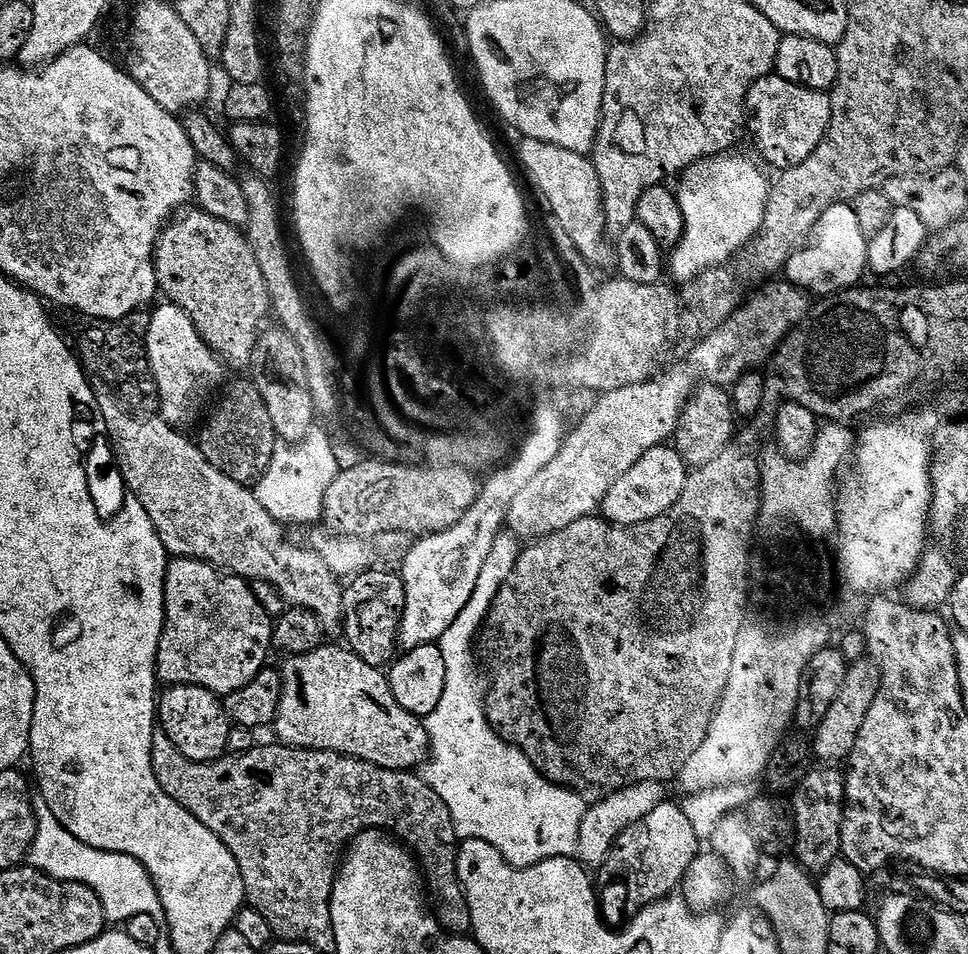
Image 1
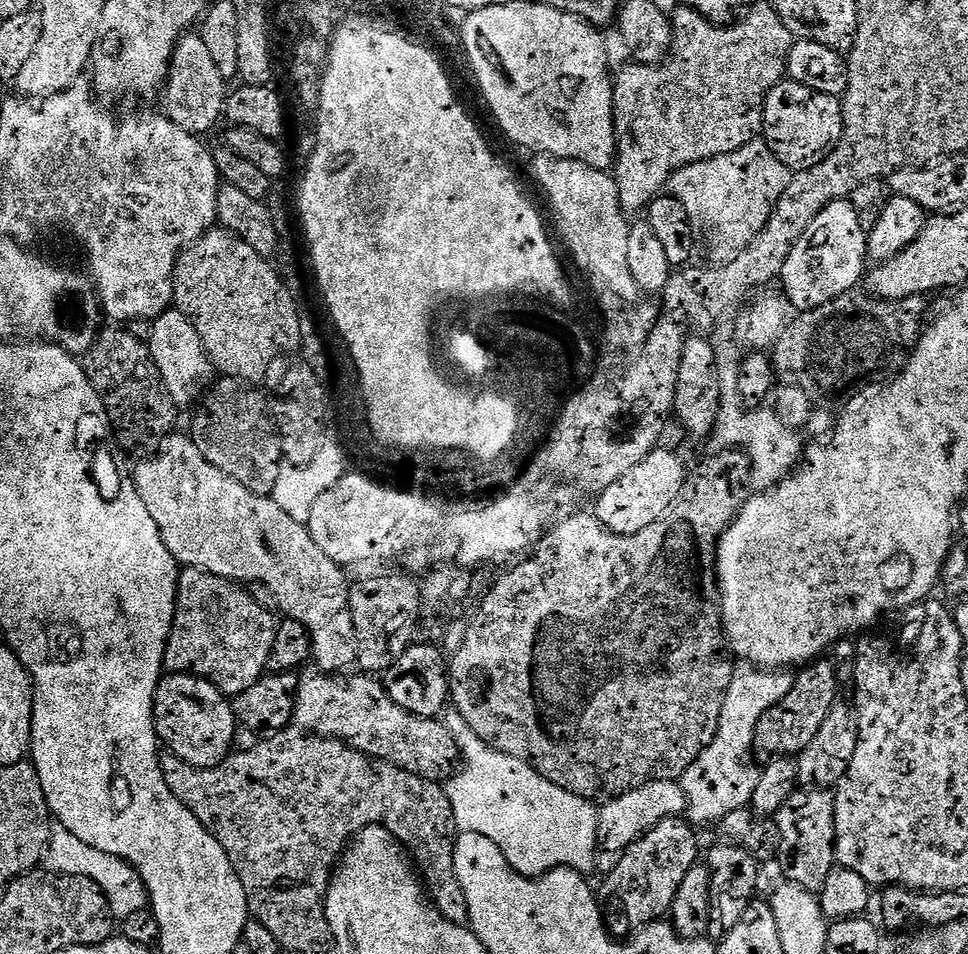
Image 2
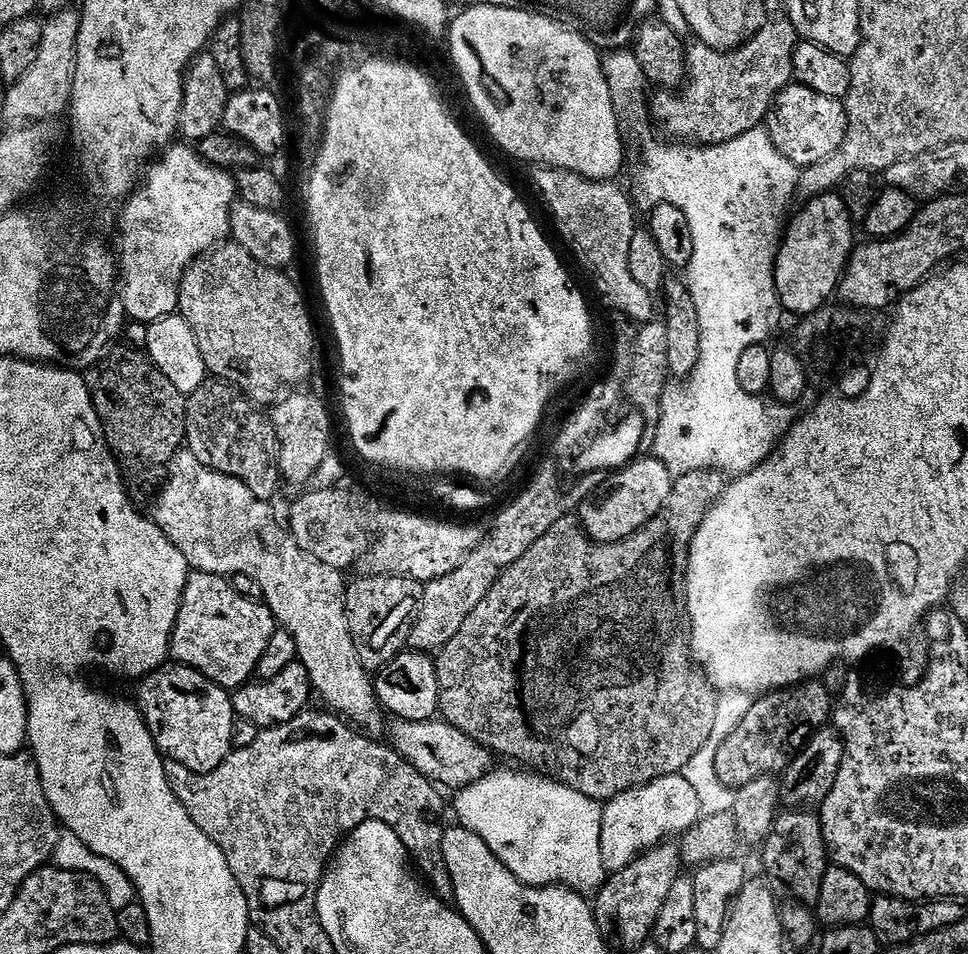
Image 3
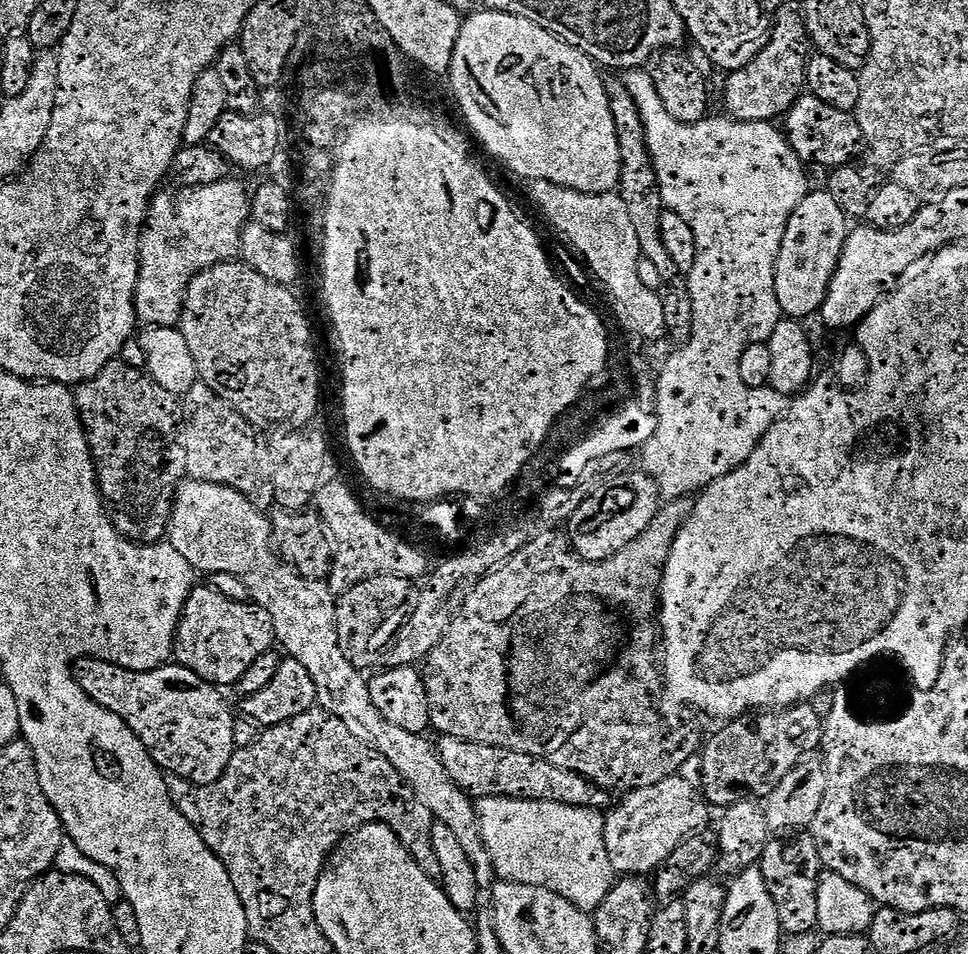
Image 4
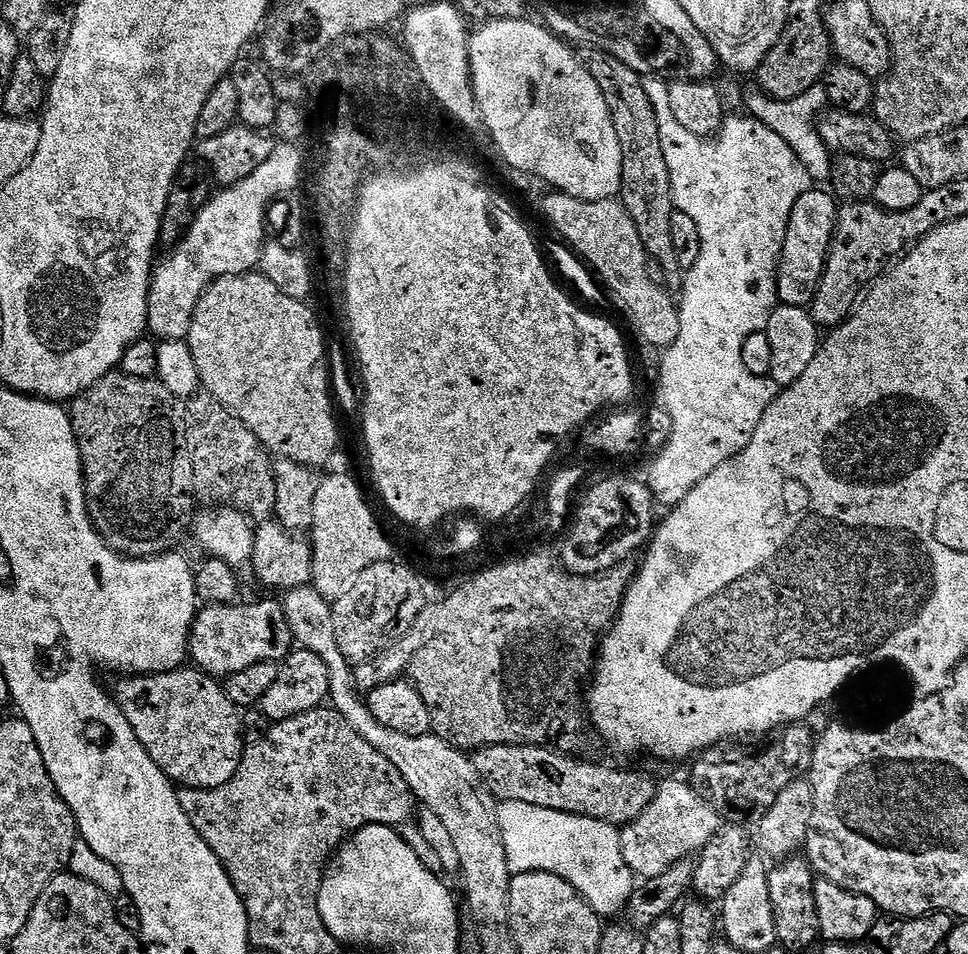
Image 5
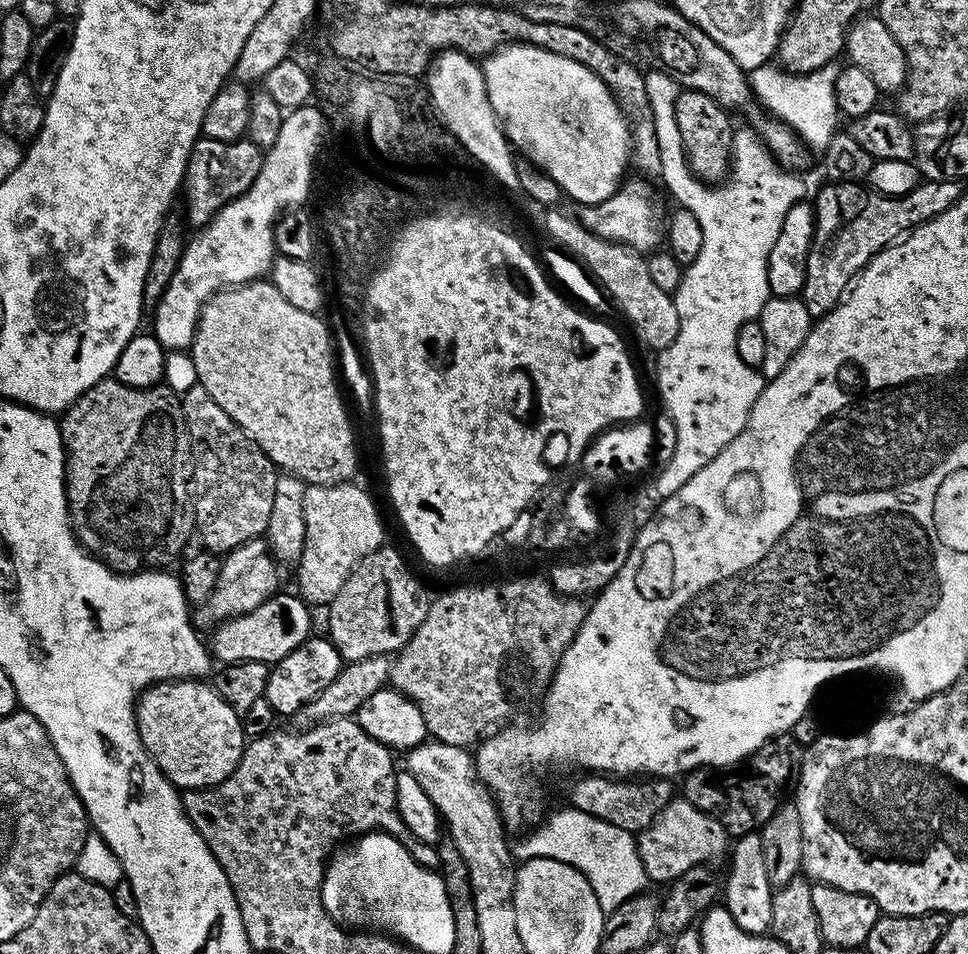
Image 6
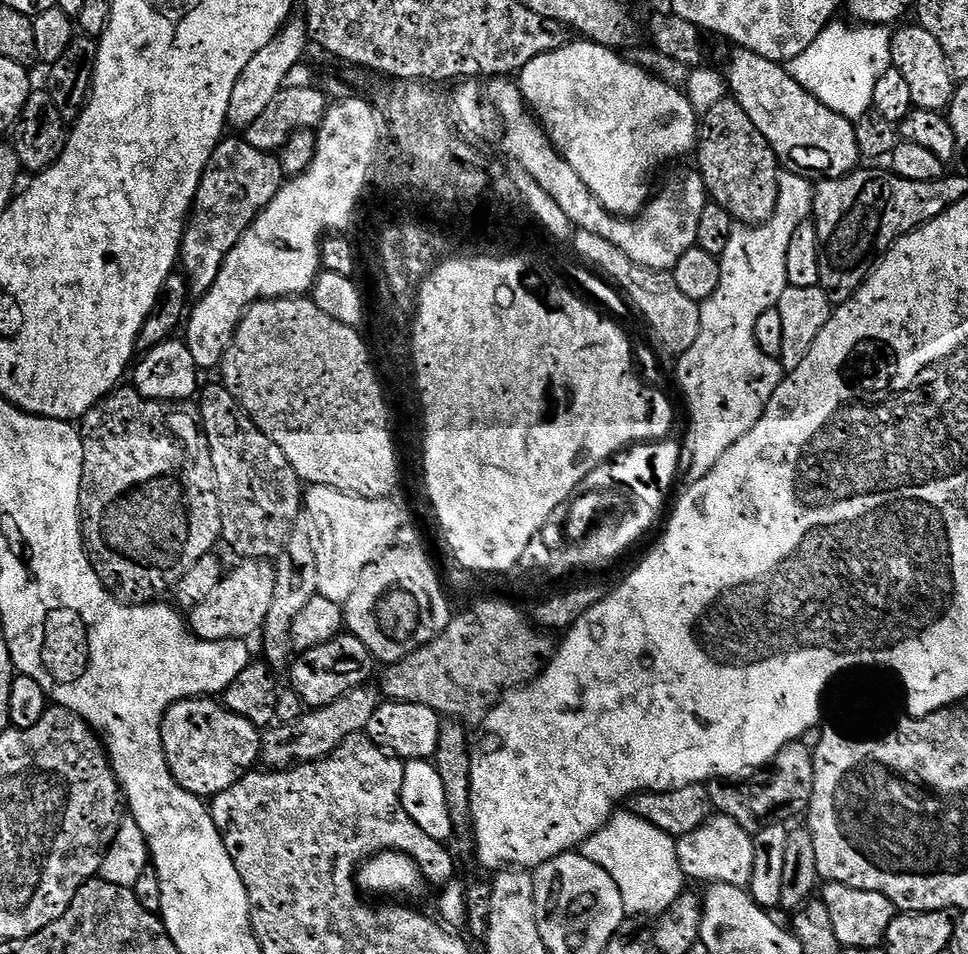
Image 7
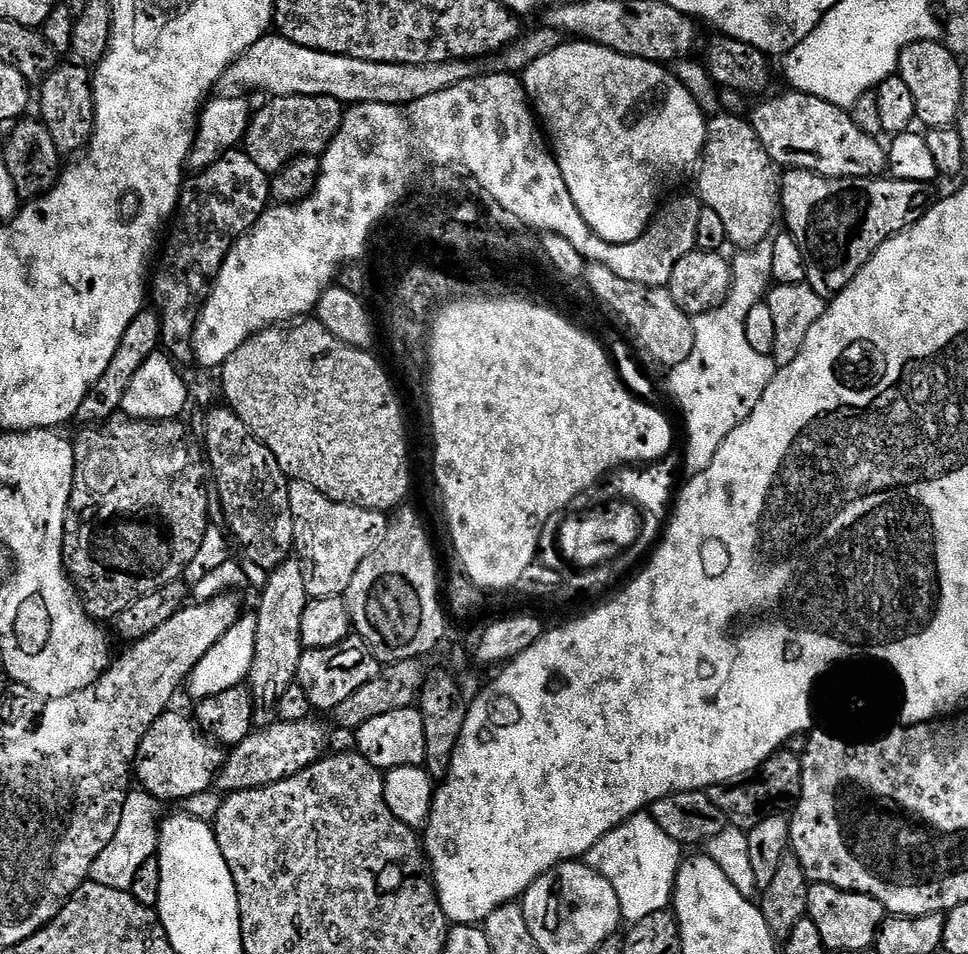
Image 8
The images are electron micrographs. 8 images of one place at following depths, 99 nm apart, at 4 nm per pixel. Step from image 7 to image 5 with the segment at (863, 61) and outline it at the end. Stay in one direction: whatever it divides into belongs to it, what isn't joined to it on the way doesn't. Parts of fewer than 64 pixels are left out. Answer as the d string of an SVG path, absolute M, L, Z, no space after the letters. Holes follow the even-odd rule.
M820 86L804 92L795 100L773 100L759 90L749 91L746 96L747 111L766 126L770 126L770 130L774 130L774 134L778 134L778 138L782 138L782 142L786 142L790 150L794 150L794 154L798 154L802 166L806 166L809 177L813 181L821 182L827 181L833 159L830 150L822 142L816 121L825 104L824 90Z

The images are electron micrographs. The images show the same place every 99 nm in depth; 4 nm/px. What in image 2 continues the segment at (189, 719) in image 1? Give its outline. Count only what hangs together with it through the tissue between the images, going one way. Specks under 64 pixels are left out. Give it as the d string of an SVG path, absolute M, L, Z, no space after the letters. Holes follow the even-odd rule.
M188 673L165 675L156 688L152 712L161 745L188 765L200 769L216 768L233 751L232 739L238 733L236 715L232 713L229 697L209 680Z

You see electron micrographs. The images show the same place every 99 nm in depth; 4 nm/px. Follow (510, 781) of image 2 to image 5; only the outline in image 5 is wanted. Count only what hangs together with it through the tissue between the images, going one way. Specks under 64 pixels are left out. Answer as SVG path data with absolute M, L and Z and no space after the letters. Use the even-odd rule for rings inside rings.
M502 800L495 805L496 825L502 838L502 846L506 850L508 869L517 872L545 872L554 874L570 886L582 899L602 918L612 918L615 912L623 913L632 896L634 877L622 858L620 846L620 828L615 824L598 822L585 816L571 816L558 810L546 810L542 806L530 806L530 802L514 802Z

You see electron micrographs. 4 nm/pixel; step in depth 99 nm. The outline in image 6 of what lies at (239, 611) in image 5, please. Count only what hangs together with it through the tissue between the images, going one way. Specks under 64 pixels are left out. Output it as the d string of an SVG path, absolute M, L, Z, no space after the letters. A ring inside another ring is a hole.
M277 594L264 605L259 606L256 611L233 619L230 627L221 627L218 632L220 636L210 641L211 655L217 661L220 659L221 665L224 666L243 662L260 662L275 666L278 661L286 658L310 638L310 632L304 625L304 619L307 618L310 608L303 599L300 600L295 600L292 596ZM228 628L232 628L232 632Z

